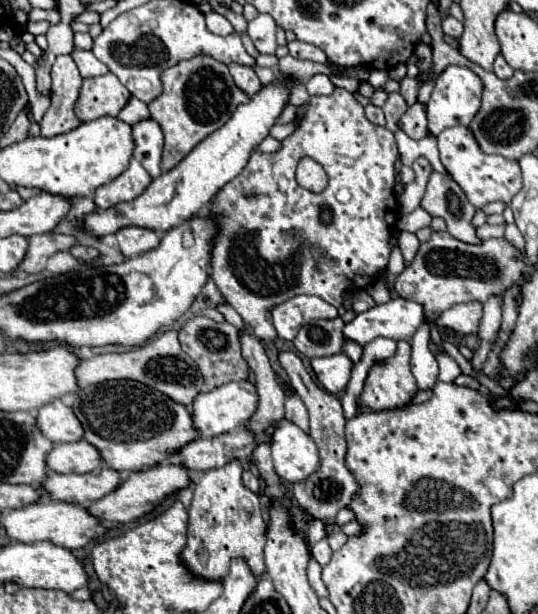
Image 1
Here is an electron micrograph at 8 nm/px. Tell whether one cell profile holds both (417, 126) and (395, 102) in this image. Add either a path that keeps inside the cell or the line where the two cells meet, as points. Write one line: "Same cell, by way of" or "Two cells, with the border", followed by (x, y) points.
Two cells, with the border (398, 129), (398, 120), (400, 120), (400, 118), (404, 115), (404, 112), (406, 112), (406, 110), (409, 107)

